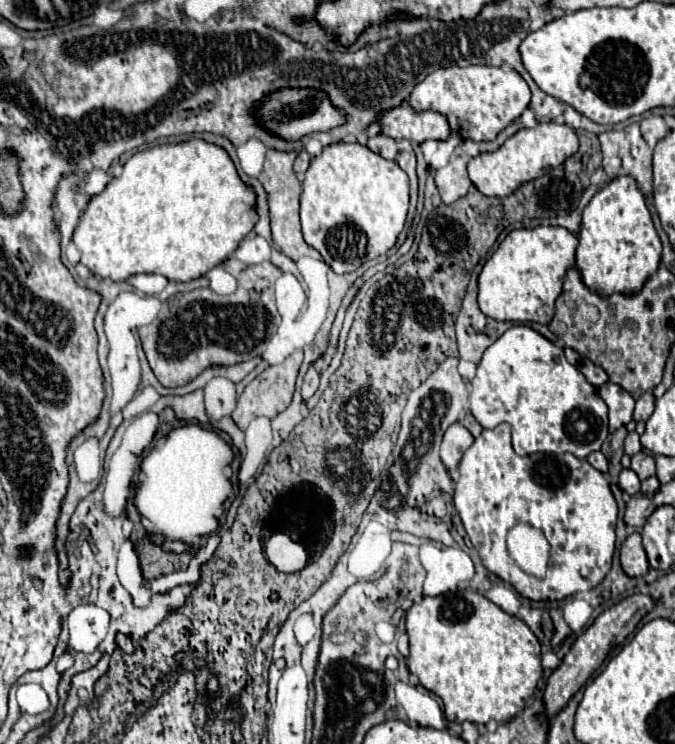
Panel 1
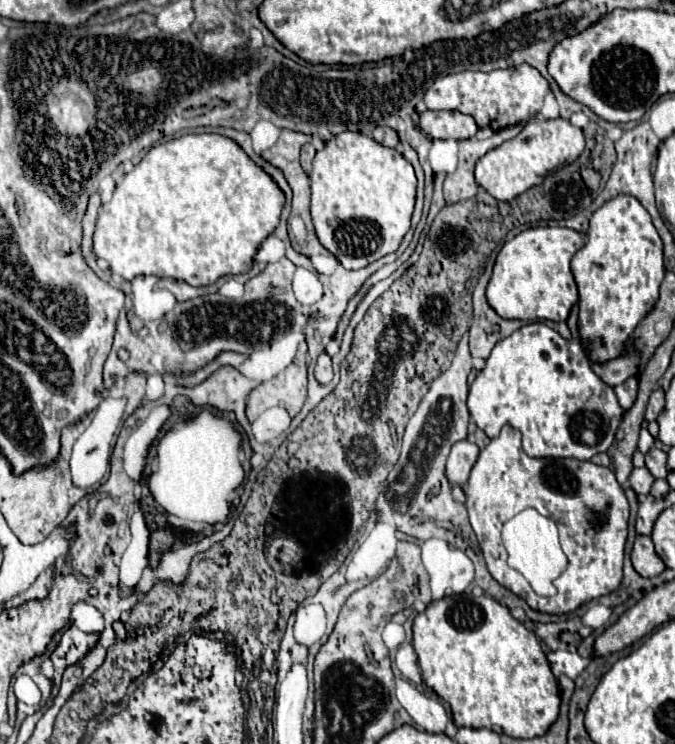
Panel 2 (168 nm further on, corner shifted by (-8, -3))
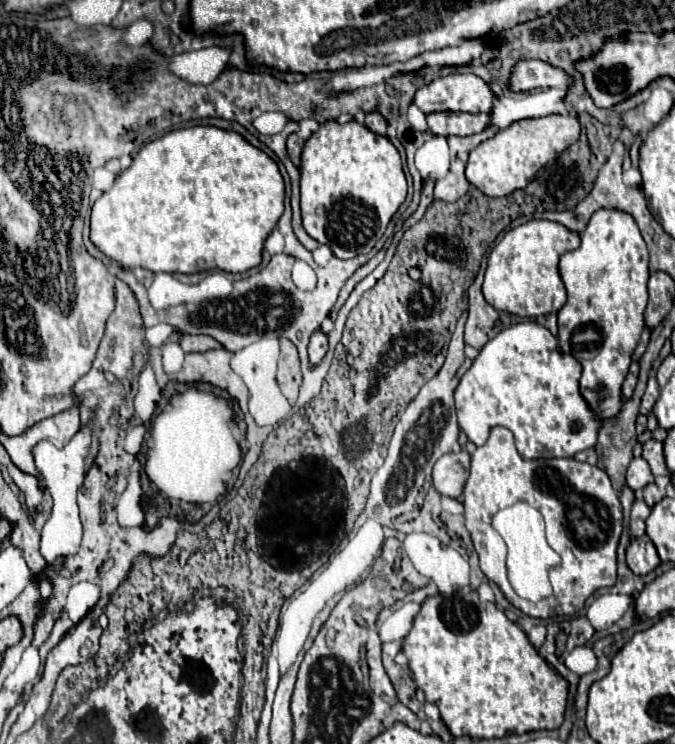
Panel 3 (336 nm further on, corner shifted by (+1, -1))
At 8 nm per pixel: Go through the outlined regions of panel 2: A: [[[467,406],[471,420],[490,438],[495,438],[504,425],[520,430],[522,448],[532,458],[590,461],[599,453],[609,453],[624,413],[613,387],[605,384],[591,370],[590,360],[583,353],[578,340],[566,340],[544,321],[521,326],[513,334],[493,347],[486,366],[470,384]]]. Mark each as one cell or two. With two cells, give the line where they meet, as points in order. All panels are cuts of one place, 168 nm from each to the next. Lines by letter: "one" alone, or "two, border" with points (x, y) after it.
A: one

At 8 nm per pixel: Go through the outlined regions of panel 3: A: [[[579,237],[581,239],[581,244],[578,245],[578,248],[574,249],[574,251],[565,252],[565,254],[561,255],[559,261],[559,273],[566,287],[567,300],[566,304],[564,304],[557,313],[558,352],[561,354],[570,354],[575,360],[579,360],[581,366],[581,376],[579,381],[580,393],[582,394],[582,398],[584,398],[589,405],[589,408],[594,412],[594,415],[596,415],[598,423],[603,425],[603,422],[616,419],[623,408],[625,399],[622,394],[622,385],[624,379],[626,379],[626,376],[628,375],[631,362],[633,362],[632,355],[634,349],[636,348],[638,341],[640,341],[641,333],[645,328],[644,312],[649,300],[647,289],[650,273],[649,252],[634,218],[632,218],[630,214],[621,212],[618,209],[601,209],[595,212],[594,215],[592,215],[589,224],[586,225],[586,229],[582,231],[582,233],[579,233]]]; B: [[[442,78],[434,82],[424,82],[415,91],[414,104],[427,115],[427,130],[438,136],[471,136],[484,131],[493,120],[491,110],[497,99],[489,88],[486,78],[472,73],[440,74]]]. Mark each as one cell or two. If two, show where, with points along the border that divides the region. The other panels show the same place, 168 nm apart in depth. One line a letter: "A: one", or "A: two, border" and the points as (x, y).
A: one
B: two, border (490, 113), (445, 110), (433, 111), (427, 115)

